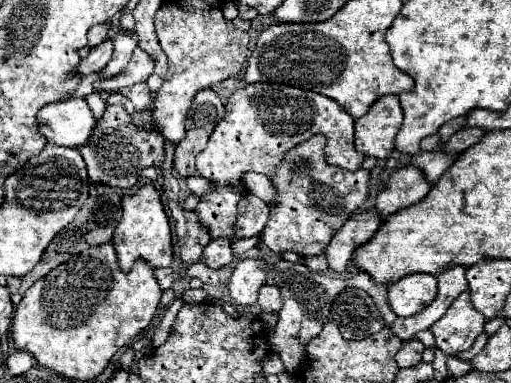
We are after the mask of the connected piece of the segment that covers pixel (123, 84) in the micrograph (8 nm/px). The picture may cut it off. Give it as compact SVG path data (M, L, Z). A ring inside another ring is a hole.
M136 47L134 53L132 53L132 59L126 67L126 71L122 71L122 75L116 75L114 79L106 79L102 83L98 83L98 91L118 91L118 89L130 89L132 85L136 83L142 83L146 81L150 75L154 73L154 61L152 57Z

